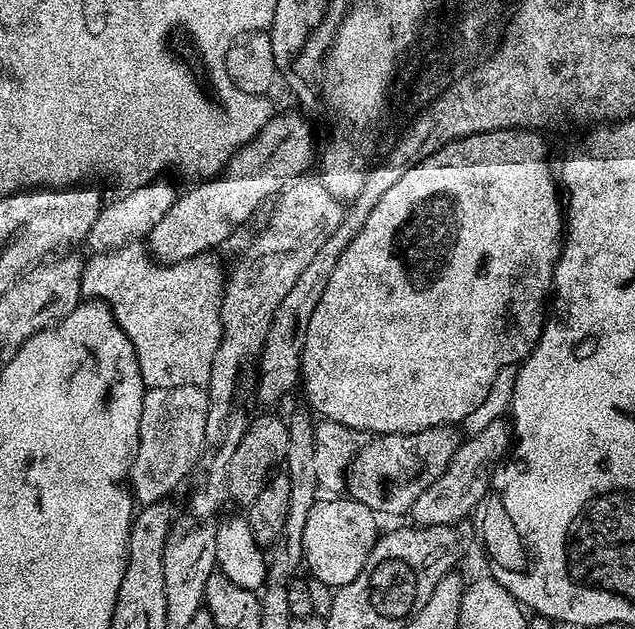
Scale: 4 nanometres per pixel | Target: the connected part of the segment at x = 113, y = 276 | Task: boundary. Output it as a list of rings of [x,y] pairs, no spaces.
[[[141,243],[126,244],[111,252],[100,252],[82,265],[82,294],[92,300],[103,300],[114,309],[116,322],[128,334],[128,342],[136,350],[140,374],[147,389],[168,386],[205,388],[212,358],[220,346],[222,333],[222,294],[226,291],[227,273],[214,254],[192,256],[175,264],[155,262]]]

